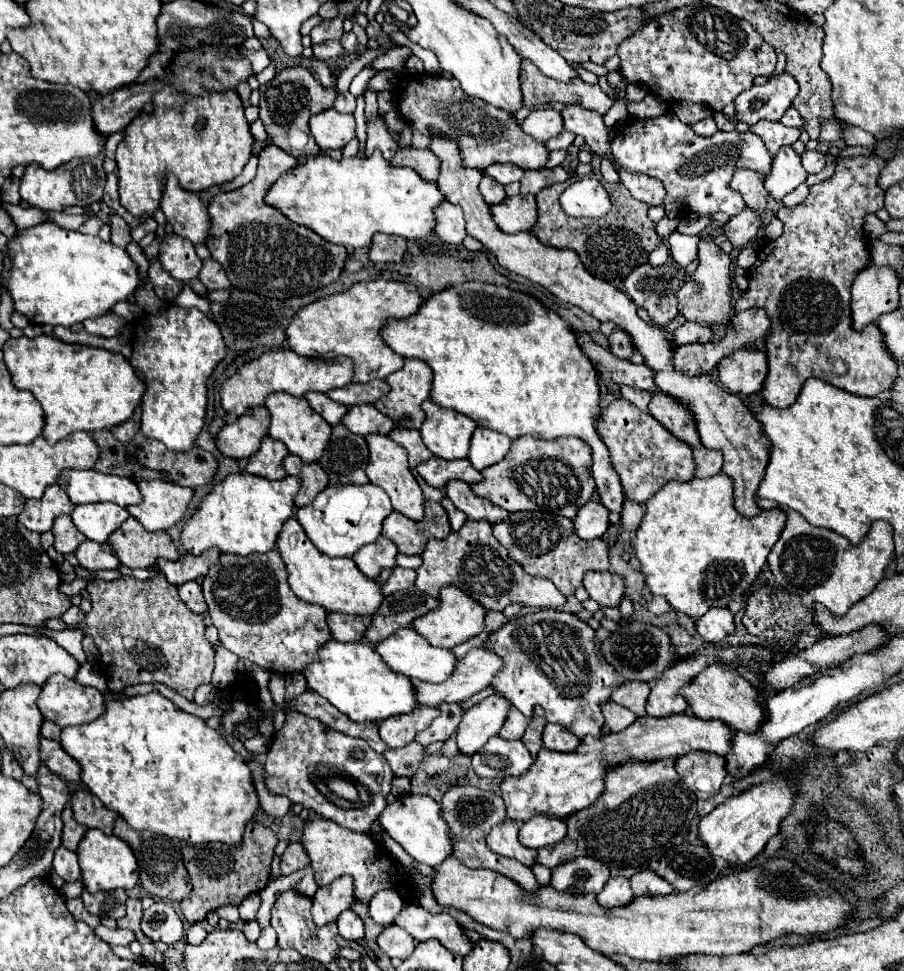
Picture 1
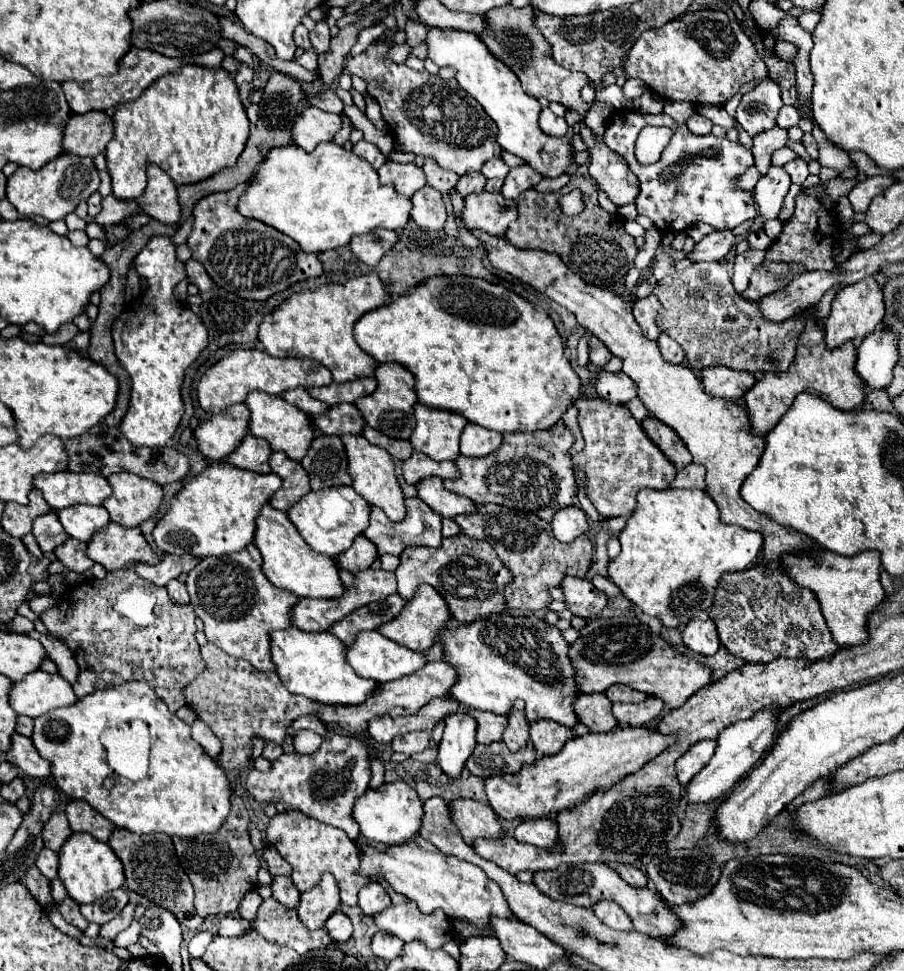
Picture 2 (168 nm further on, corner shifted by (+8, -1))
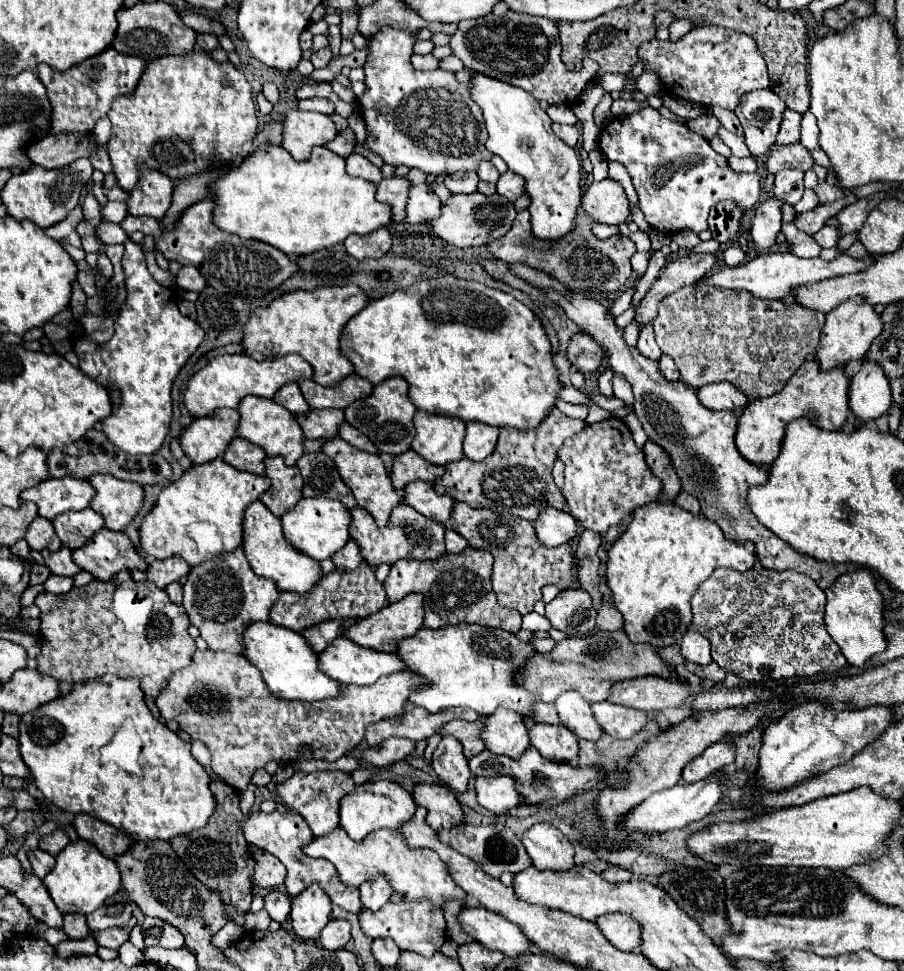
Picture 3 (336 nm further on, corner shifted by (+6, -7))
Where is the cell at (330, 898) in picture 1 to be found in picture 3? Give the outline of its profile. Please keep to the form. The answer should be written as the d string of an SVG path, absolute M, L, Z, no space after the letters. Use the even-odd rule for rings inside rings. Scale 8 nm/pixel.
M312 883L298 897L292 899L290 919L292 929L300 939L318 939L320 931L332 919L332 901L318 883Z

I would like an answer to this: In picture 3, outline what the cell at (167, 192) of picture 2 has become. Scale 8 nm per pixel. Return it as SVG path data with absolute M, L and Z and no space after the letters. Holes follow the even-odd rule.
M144 167L136 187L128 197L130 215L148 215L154 219L164 219L172 201L172 181L160 171Z

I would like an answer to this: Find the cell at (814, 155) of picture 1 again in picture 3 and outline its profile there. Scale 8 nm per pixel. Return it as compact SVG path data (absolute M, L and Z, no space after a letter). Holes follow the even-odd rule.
M784 169L776 173L774 181L774 197L784 203L796 205L804 193L804 171L800 169Z

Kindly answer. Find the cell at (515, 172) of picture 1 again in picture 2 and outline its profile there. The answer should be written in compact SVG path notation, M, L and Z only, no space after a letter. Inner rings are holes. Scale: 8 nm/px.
M496 157L496 159L490 159L490 161L486 161L486 165L482 167L482 175L486 177L486 179L506 179L506 175L508 175L508 165L504 165L504 161L500 159L500 157Z

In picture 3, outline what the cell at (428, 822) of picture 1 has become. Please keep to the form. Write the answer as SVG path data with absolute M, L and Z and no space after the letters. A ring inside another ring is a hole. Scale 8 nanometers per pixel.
M382 779L382 781L368 781L364 785L356 785L356 791L346 795L340 803L340 825L342 829L354 839L362 841L368 833L376 829L400 829L408 823L416 813L416 803L412 795L402 789L398 783Z

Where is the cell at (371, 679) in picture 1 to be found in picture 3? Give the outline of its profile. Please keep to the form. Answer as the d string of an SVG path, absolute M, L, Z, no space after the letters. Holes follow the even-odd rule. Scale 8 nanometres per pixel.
M252 623L250 627L248 627L248 631L244 633L244 643L246 643L246 659L248 661L252 661L258 669L260 669L260 673L262 673L262 677L264 677L264 681L266 681L266 685L268 685L268 689L276 695L276 697L280 697L280 699L286 699L286 701L322 701L322 699L328 699L328 697L338 697L340 693L342 693L342 683L340 681L336 681L336 679L332 679L332 677L328 677L324 671L320 671L320 655L312 649L312 645L306 641L306 637L302 635L302 633L296 633L296 631L290 631L290 629L286 629L286 627L276 627L274 623Z

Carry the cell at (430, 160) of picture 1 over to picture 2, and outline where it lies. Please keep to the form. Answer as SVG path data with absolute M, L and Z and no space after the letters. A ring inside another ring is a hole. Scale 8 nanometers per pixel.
M386 161L380 169L378 169L380 181L382 185L394 185L394 189L404 195L404 197L412 197L420 187L426 185L426 175L420 167L416 167L414 163L396 163L396 161Z

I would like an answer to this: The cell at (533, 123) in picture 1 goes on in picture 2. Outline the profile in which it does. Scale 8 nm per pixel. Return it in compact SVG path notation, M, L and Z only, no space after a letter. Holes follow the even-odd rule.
M544 109L540 115L540 127L550 137L564 137L568 135L568 123L564 117L556 117L550 109Z

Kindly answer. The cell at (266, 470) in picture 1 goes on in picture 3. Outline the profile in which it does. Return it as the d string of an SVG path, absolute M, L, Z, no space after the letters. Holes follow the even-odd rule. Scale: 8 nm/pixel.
M242 437L232 439L232 443L228 445L228 451L224 453L224 461L228 465L256 475L264 475L264 457L266 457L264 449L260 449L258 445L252 445Z

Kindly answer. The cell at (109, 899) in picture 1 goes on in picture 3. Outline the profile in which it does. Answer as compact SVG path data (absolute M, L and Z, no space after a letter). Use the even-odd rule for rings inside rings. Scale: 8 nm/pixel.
M120 889L120 893L116 893L114 897L106 899L106 903L102 907L98 907L94 913L86 915L88 927L92 931L124 925L124 923L128 923L130 917L132 917L132 905L130 905L124 889Z

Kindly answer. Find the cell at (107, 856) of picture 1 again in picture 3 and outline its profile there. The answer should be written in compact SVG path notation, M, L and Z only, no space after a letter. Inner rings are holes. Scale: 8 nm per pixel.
M84 839L70 841L58 855L56 865L50 871L50 875L44 877L44 885L50 891L50 897L54 899L56 907L62 913L82 913L88 915L100 907L108 897L116 895L120 889L120 871L114 863L114 859L104 857L92 843L86 843Z

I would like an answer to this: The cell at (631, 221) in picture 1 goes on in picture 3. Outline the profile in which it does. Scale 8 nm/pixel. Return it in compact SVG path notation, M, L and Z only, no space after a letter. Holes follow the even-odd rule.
M580 207L576 215L576 227L560 239L546 241L546 239L538 239L532 233L530 213L528 209L524 209L516 215L512 229L500 239L492 241L488 247L492 257L504 263L524 263L528 267L544 271L552 275L554 279L558 279L560 283L564 283L568 289L576 293L584 293L586 297L598 299L606 307L610 307L632 275L630 257L636 253L636 245L630 239L598 239L592 233L594 223L596 221Z

